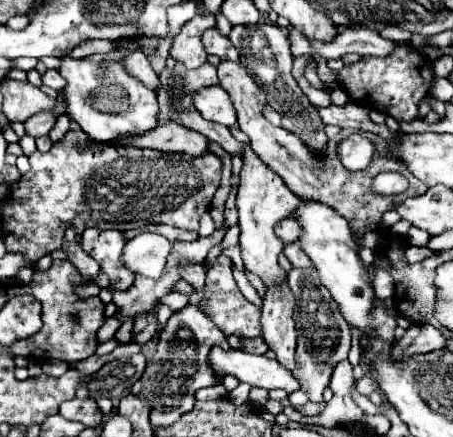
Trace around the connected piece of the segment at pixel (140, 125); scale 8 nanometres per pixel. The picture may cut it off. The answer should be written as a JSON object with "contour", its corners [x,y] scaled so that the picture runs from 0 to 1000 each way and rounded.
{"contour":[[[152,126],[130,135],[135,172],[148,181],[148,199],[135,208],[148,231],[148,263],[170,277],[201,318],[249,327],[272,314],[289,318],[316,309],[351,286],[351,236],[342,213],[294,181],[258,140],[241,140],[241,162],[223,162],[223,144],[196,135],[161,135]]]}

